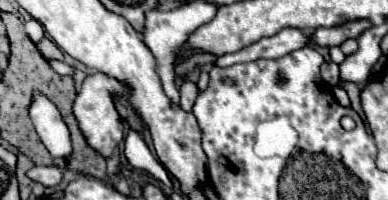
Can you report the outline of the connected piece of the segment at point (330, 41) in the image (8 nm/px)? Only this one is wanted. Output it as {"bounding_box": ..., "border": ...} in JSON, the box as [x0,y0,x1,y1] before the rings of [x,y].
{"bounding_box":[310,19,372,47],"border":[[[356,19],[350,23],[342,23],[336,27],[328,27],[328,29],[316,29],[314,33],[310,33],[310,45],[324,45],[324,47],[334,47],[334,45],[342,45],[346,39],[350,37],[358,37],[362,31],[366,31],[372,23],[366,19]]]}

